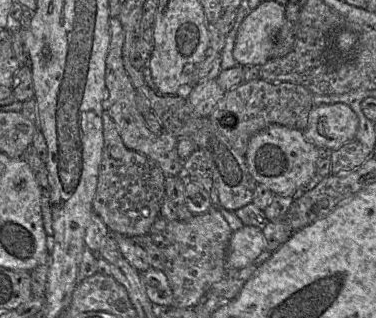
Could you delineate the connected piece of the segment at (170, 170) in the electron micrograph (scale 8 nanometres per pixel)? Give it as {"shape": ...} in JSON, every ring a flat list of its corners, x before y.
{"shape":[[110,18,110,46,106,59,105,84,107,96,103,101,103,110,109,114,117,126,117,130,124,145,133,151,141,153,154,161,166,177,182,177,183,164,177,153,179,139,163,130,161,134,154,134,146,125,145,118,136,106,136,89,134,88,124,67,122,48,124,44,124,30,118,18]]}

